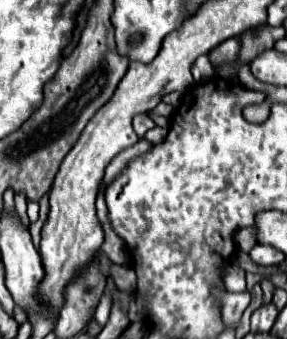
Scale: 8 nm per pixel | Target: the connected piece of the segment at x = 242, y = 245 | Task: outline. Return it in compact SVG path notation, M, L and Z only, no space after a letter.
M250 226L250 228L236 230L234 232L234 242L240 251L249 253L256 244L256 232L254 232L254 228Z

